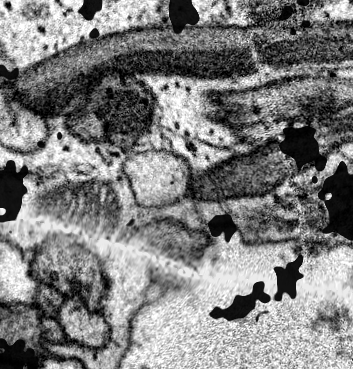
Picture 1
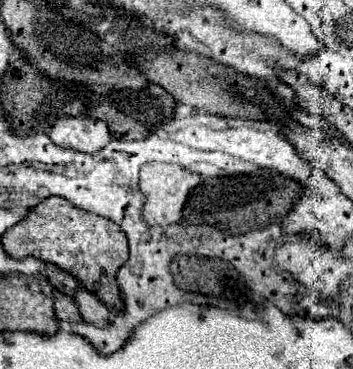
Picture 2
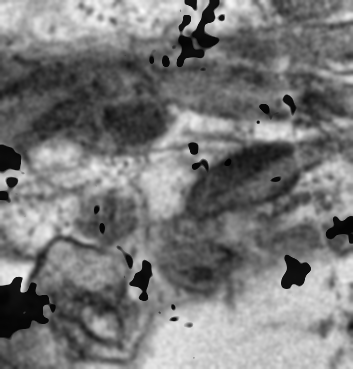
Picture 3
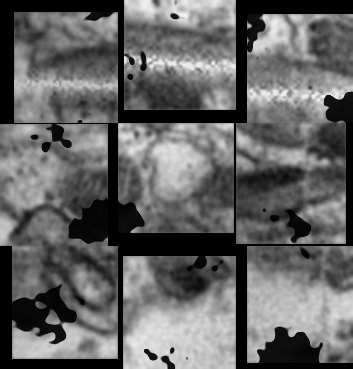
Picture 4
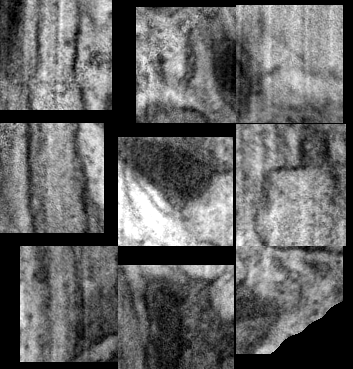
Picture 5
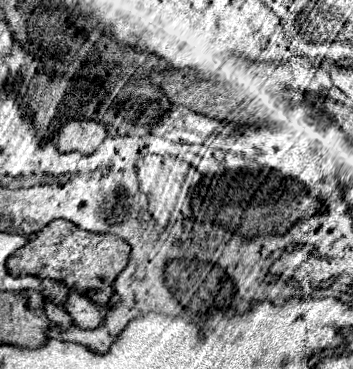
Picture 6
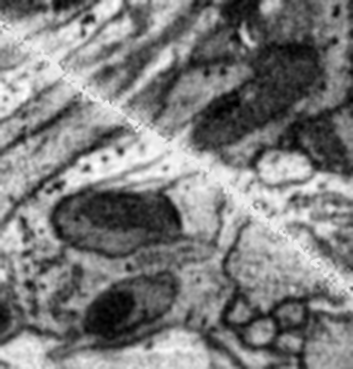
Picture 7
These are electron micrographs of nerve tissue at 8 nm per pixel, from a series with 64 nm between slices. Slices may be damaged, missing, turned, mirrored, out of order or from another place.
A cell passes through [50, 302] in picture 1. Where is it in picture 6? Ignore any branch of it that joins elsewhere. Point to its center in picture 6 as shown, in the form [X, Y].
[56, 291]

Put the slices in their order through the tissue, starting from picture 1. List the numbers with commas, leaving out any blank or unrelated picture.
1, 4, 3, 6, 2, 7, 5

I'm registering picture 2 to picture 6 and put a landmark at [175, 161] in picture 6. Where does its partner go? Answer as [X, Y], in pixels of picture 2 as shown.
[186, 167]

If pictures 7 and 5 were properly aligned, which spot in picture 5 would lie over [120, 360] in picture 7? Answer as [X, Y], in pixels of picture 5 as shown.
[247, 50]

